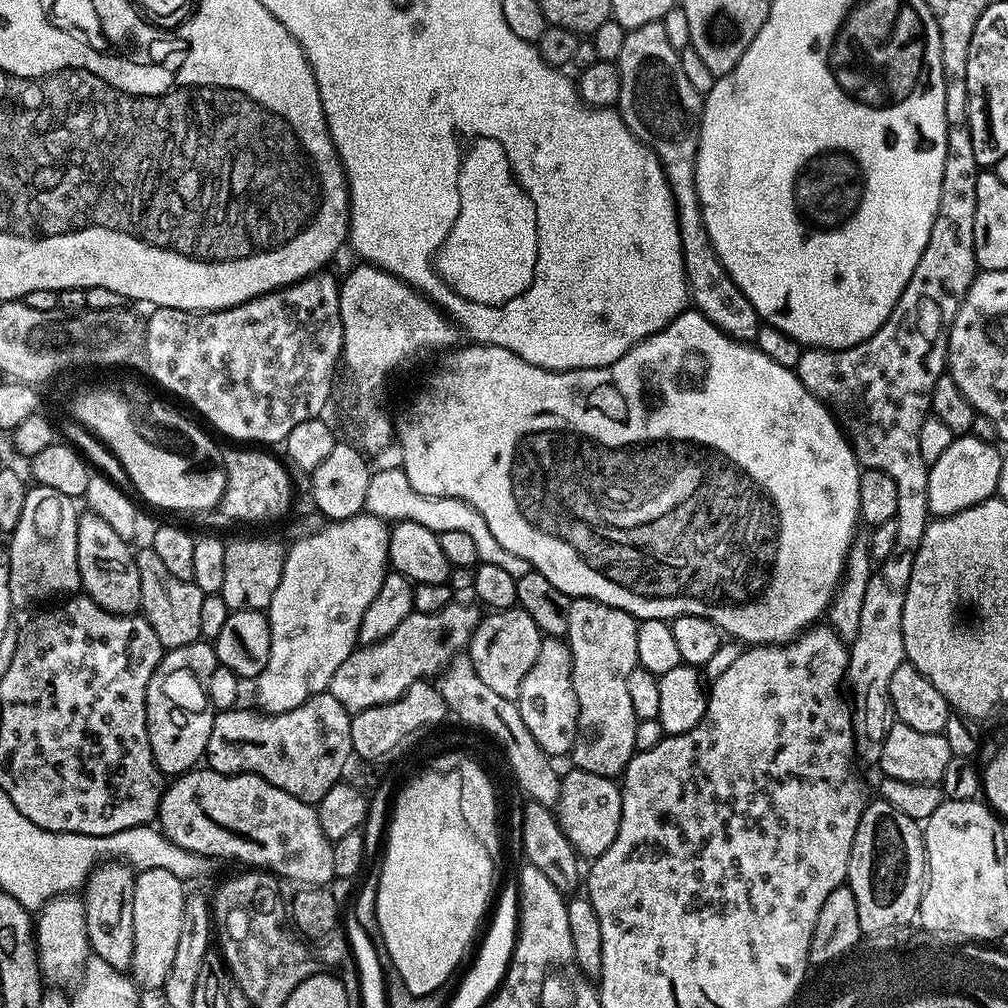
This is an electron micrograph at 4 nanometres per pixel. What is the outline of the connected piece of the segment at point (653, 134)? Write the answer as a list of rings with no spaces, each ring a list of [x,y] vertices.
[[[655,20],[646,26],[625,31],[618,67],[620,117],[629,130],[658,157],[672,191],[691,303],[695,311],[714,322],[714,326],[730,338],[755,341],[762,327],[761,318],[754,306],[750,306],[750,298],[746,298],[746,294],[738,290],[734,278],[726,274],[726,266],[722,266],[710,242],[710,234],[706,234],[706,222],[702,218],[702,206],[696,189],[696,155],[704,101],[701,93],[690,86],[682,71],[679,51],[670,46],[663,22]]]

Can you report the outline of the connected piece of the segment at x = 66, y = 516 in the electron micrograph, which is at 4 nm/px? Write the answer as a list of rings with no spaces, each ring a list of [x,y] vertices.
[[[36,484],[29,487],[25,505],[22,506],[22,518],[18,518],[18,526],[10,533],[12,540],[6,545],[8,565],[10,566],[10,598],[13,609],[28,608],[31,604],[44,606],[47,600],[59,601],[71,597],[81,591],[78,574],[78,515],[77,501],[66,494],[58,494],[58,490],[50,490],[50,486]]]

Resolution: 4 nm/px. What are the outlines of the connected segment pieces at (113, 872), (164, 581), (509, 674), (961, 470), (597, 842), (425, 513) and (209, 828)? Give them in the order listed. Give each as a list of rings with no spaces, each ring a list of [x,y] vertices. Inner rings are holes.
[[[105,862],[92,870],[82,889],[89,949],[95,957],[119,970],[132,967],[135,885],[136,872],[129,865]]]
[[[144,546],[136,552],[138,578],[142,582],[140,591],[140,608],[144,619],[150,622],[154,634],[158,634],[161,649],[167,650],[197,643],[201,639],[201,611],[204,592],[191,580],[174,578],[166,565],[160,561],[158,554],[150,546]]]
[[[518,606],[501,608],[489,611],[481,619],[480,624],[474,630],[472,641],[468,643],[466,654],[474,662],[474,670],[478,674],[478,678],[482,678],[482,682],[486,682],[486,686],[490,686],[490,690],[502,694],[502,698],[507,700],[519,701],[522,678],[526,678],[530,666],[534,666],[534,658],[538,658],[538,646],[541,639],[541,630],[534,622],[534,618],[530,618],[530,614],[523,612]]]
[[[965,434],[953,438],[950,447],[930,465],[926,482],[926,502],[933,517],[958,514],[983,500],[997,495],[998,474],[1002,471],[1002,458],[1005,453],[996,449],[993,442],[982,442],[982,438]]]
[[[573,767],[571,771],[563,773],[560,781],[560,800],[554,811],[559,819],[560,828],[572,843],[572,849],[581,857],[595,858],[608,849],[620,829],[620,784],[611,776],[590,774],[581,768]]]
[[[396,466],[396,468],[384,468],[382,470],[378,468],[373,471],[369,489],[366,490],[364,509],[369,515],[376,516],[385,522],[414,521],[437,534],[451,530],[465,531],[473,539],[481,563],[499,566],[502,570],[508,571],[510,576],[514,578],[525,577],[526,574],[533,571],[532,564],[526,562],[524,558],[510,554],[508,550],[503,550],[502,546],[498,545],[485,518],[476,508],[470,507],[468,503],[464,503],[460,499],[445,500],[418,494],[410,485],[409,476],[405,474],[403,467]]]
[[[200,766],[175,777],[165,787],[160,800],[158,827],[166,838],[170,838],[170,842],[201,858],[221,856],[224,860],[241,860],[244,863],[241,865],[256,870],[267,869],[277,877],[285,881],[292,880],[288,882],[296,884],[328,886],[334,880],[333,841],[326,838],[322,822],[318,822],[316,808],[286,794],[286,790],[278,790],[278,786],[266,782],[266,778],[257,772],[239,772],[236,776],[227,776],[215,772],[213,768]]]

